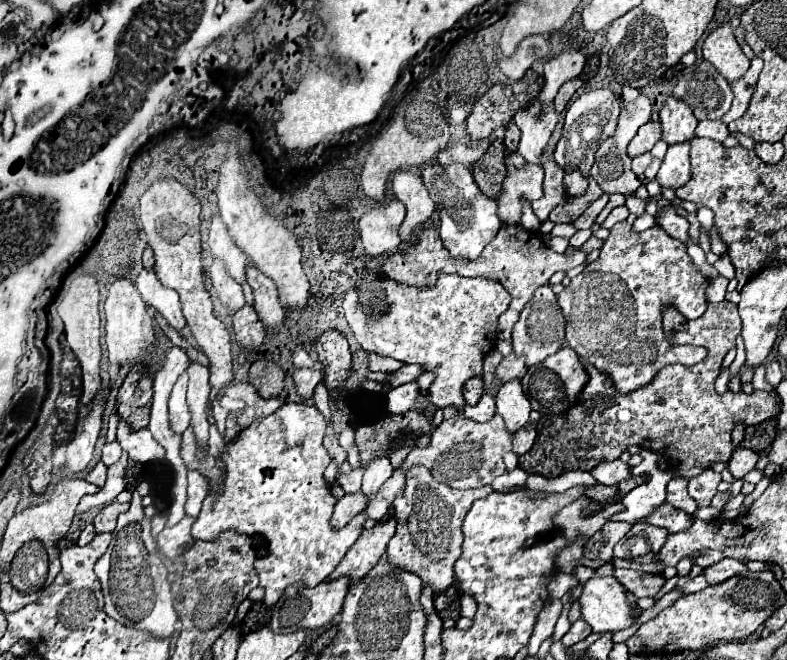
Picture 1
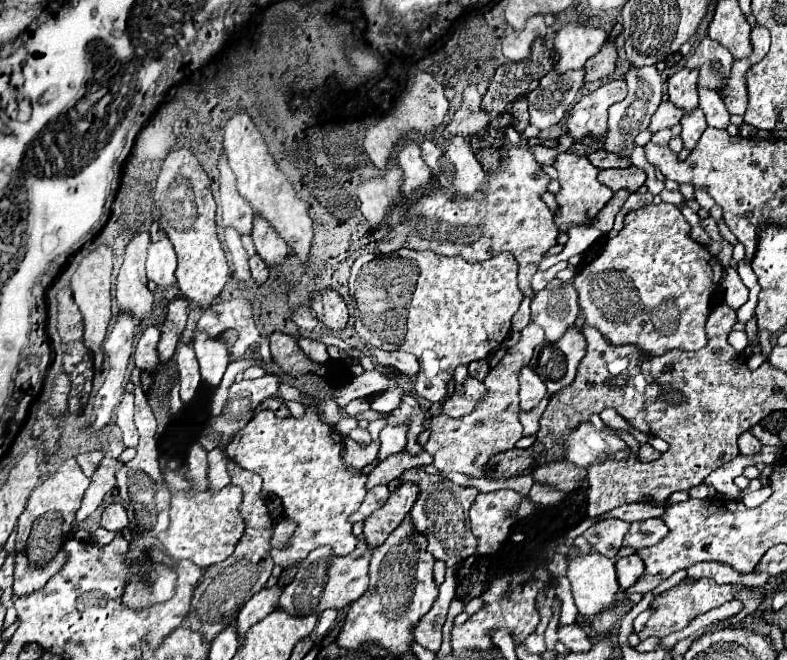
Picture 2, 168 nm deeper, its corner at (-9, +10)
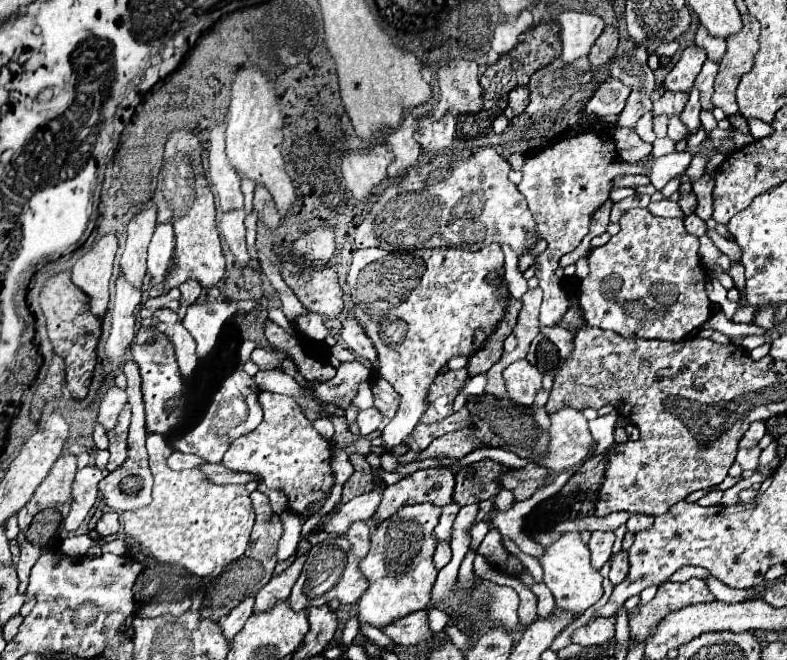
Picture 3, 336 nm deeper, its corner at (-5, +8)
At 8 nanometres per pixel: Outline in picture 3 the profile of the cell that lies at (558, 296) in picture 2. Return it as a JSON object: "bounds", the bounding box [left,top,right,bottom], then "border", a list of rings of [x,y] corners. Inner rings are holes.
{"bounds":[517,133,693,327],"border":[[[583,133],[571,139],[563,139],[527,159],[525,167],[521,169],[523,181],[517,187],[529,203],[529,209],[537,223],[539,237],[549,243],[549,247],[535,259],[535,265],[537,265],[535,277],[539,279],[539,287],[543,289],[543,303],[541,303],[541,315],[539,315],[541,327],[555,327],[557,321],[569,309],[569,295],[563,291],[559,279],[555,277],[555,269],[559,267],[557,265],[559,257],[573,251],[581,243],[581,239],[589,233],[589,223],[593,219],[593,213],[609,199],[613,177],[643,173],[651,179],[655,189],[663,189],[675,175],[681,175],[689,167],[691,159],[693,155],[689,155],[687,151],[681,151],[681,153],[673,151],[669,155],[659,157],[655,165],[651,167],[651,171],[645,171],[643,161],[635,165],[621,161],[617,155],[615,143],[605,141],[593,133]]]}

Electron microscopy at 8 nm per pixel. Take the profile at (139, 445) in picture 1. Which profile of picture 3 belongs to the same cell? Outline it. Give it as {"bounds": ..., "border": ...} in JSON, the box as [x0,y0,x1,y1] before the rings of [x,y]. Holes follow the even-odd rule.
{"bounds":[99,385,127,429],"border":[[[115,385],[107,387],[103,393],[103,399],[101,399],[101,407],[99,407],[99,423],[105,429],[113,429],[117,425],[117,417],[125,405],[127,405],[127,393]]]}

